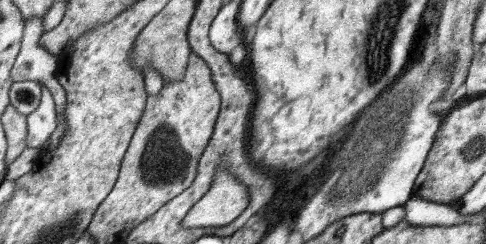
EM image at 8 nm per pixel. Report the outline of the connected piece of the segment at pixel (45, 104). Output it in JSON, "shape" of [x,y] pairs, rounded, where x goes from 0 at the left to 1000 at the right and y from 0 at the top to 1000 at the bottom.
{"shape":[[[86,348],[84,406],[76,447],[56,471],[53,602],[84,611],[117,520],[113,414],[101,361]]]}

